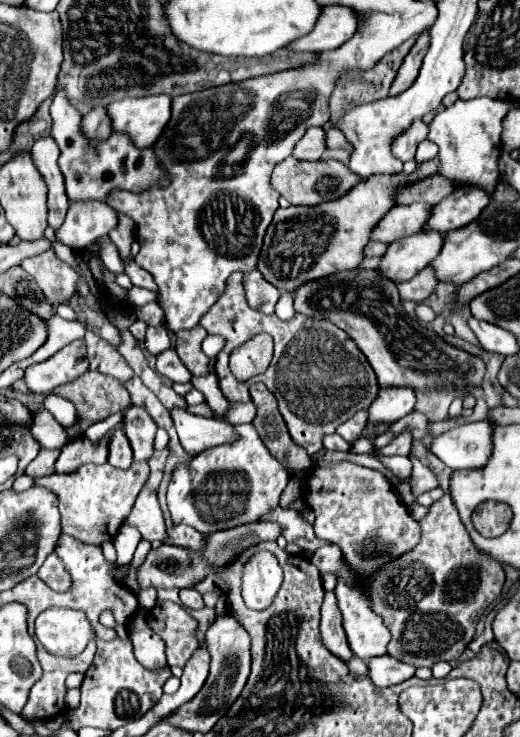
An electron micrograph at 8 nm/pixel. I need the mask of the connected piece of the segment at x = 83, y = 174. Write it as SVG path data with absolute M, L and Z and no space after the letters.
M57 88L53 104L53 140L57 142L61 156L59 168L65 176L69 200L105 200L113 188L123 188L129 192L143 192L151 184L167 184L167 172L157 164L157 156L151 148L135 148L125 134L111 134L105 142L91 144L81 136L79 112L69 104L65 90Z

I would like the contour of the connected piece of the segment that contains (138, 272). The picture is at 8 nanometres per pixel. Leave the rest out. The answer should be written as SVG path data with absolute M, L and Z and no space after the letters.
M129 256L129 260L123 260L123 266L125 266L125 274L131 278L131 282L135 286L141 286L141 288L157 288L153 276L149 276L149 272L145 272L141 266L135 264L133 256Z

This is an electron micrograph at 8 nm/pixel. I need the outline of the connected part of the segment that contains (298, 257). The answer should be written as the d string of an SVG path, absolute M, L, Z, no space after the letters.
M437 158L421 164L421 168L415 170L411 176L397 174L365 178L341 200L317 204L313 208L279 208L265 232L257 270L281 292L295 292L305 282L331 276L333 272L353 270L363 260L363 246L369 242L369 228L373 228L373 224L377 224L377 220L381 220L381 216L393 206L395 186L433 176L435 166Z

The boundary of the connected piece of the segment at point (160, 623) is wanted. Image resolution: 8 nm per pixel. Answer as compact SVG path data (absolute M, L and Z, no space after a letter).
M157 602L147 612L147 622L167 644L169 666L185 666L191 654L199 648L195 640L197 622L173 602Z

